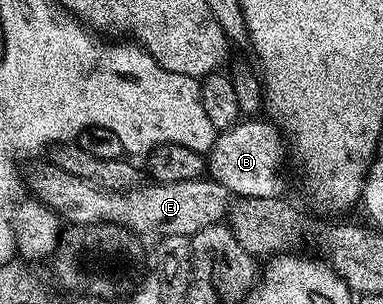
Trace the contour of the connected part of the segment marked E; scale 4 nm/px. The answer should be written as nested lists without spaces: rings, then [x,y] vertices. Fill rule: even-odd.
[[[35,159],[28,162],[24,171],[22,168],[21,179],[24,186],[34,194],[33,197],[44,206],[59,215],[62,220],[74,226],[83,226],[85,224],[113,223],[120,227],[125,227],[132,234],[142,237],[142,235],[155,235],[154,237],[163,238],[165,236],[183,236],[195,235],[203,228],[211,224],[220,223],[226,218],[227,212],[231,207],[231,194],[219,182],[209,178],[200,177],[181,181],[177,183],[157,183],[152,182],[132,188],[126,193],[104,191],[100,187],[95,187],[83,178],[77,178],[75,175],[61,169],[52,162]]]

